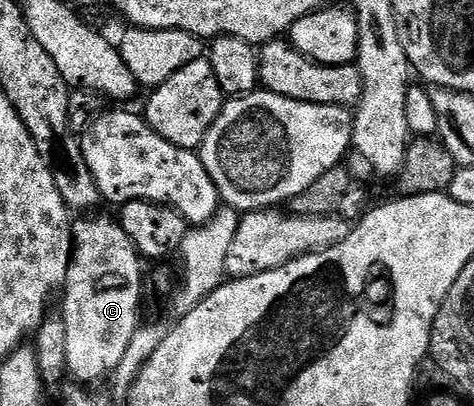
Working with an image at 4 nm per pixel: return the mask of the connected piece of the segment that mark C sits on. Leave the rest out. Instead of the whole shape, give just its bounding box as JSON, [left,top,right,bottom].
[62,216,143,384]

